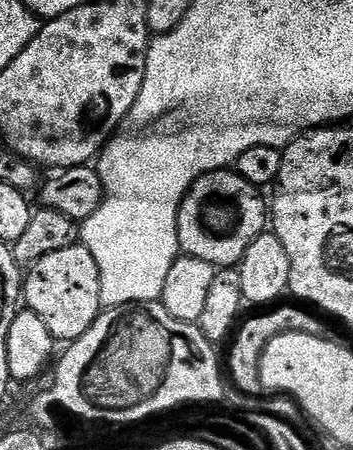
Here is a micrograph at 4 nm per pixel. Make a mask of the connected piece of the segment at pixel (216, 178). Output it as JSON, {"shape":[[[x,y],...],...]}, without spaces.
{"shape":[[[234,170],[210,172],[193,182],[187,191],[186,198],[179,207],[179,246],[186,255],[201,258],[201,262],[209,262],[216,269],[238,265],[240,258],[249,250],[249,242],[261,235],[269,224],[269,204],[264,193],[253,187],[245,178],[241,178]]]}

